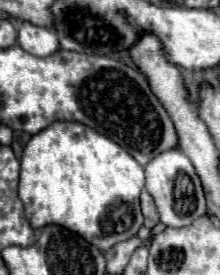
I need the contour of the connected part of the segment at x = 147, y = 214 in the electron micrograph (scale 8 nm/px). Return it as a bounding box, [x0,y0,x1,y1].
[140,190,160,228]

